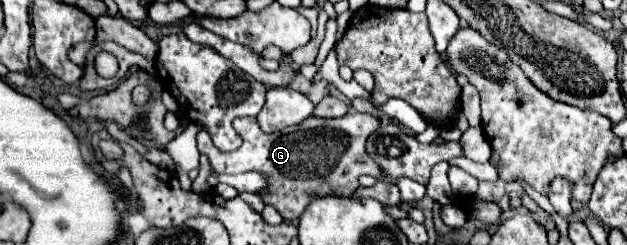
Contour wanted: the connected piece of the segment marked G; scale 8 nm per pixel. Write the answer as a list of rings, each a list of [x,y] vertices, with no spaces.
[[[350,111],[338,119],[320,119],[312,115],[298,125],[290,125],[268,135],[260,129],[256,117],[240,117],[234,119],[234,129],[244,143],[236,151],[220,151],[212,145],[206,129],[198,133],[198,151],[210,159],[212,171],[216,173],[244,173],[250,169],[262,171],[270,181],[270,187],[260,191],[264,203],[274,205],[282,213],[284,221],[292,221],[298,219],[314,197],[354,193],[360,175],[384,179],[378,163],[366,153],[366,141],[380,125],[382,121],[370,113]]]

